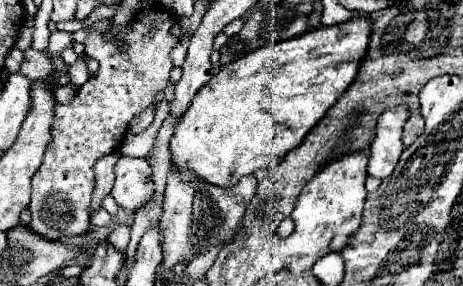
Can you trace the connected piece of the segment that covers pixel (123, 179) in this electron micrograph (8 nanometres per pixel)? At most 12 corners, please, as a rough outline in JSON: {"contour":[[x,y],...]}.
{"contour":[[121,155],[115,201],[135,211],[153,197],[147,161]]}

